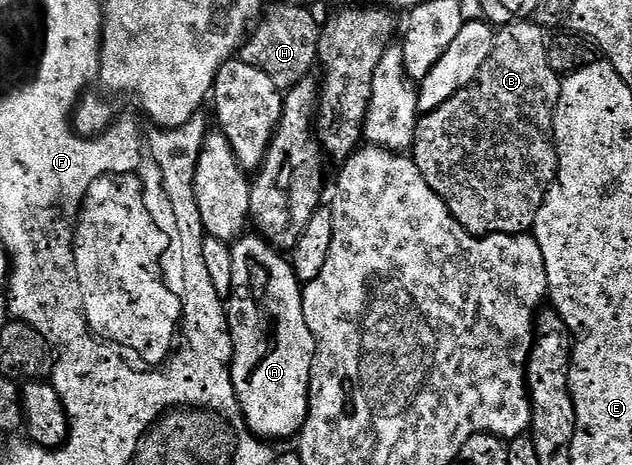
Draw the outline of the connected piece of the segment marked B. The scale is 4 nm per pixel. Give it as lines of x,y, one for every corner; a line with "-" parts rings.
525,19
515,21
509,25
499,26
495,30
496,38
494,47
490,51
490,59
482,63
482,71
473,81
462,91
458,91
442,107
435,109
433,113
425,113
416,123
416,143
414,146
414,160
417,167
422,171
426,183
440,196
446,203
446,207
454,215
454,219
462,226
466,232
474,233
478,237
488,237
491,233
510,233
513,235
524,235
536,224
536,216
544,202
544,196
548,193
556,179
556,172
560,166
560,160
556,154
556,139
552,132
554,119
556,118
556,108
560,98
561,74
556,72
556,68
550,63
550,37
547,37
545,26
536,24
535,20

